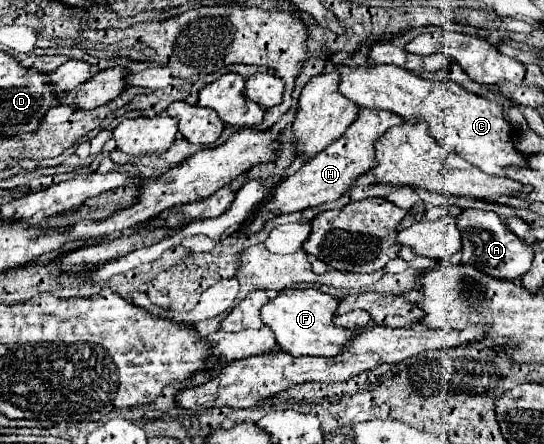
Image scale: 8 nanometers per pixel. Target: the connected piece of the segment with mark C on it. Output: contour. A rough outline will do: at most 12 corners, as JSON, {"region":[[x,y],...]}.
{"region":[[396,65],[346,67],[360,107],[426,123],[488,175],[526,167],[502,107]]}

